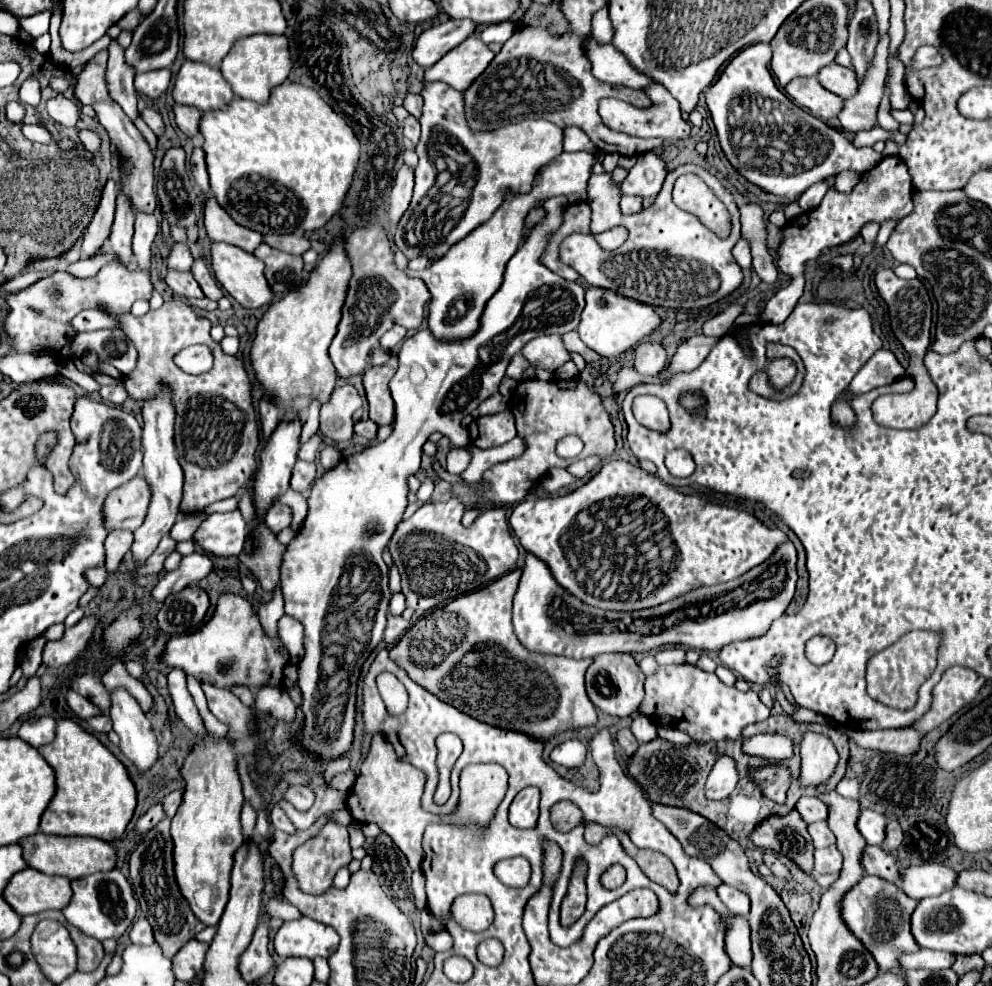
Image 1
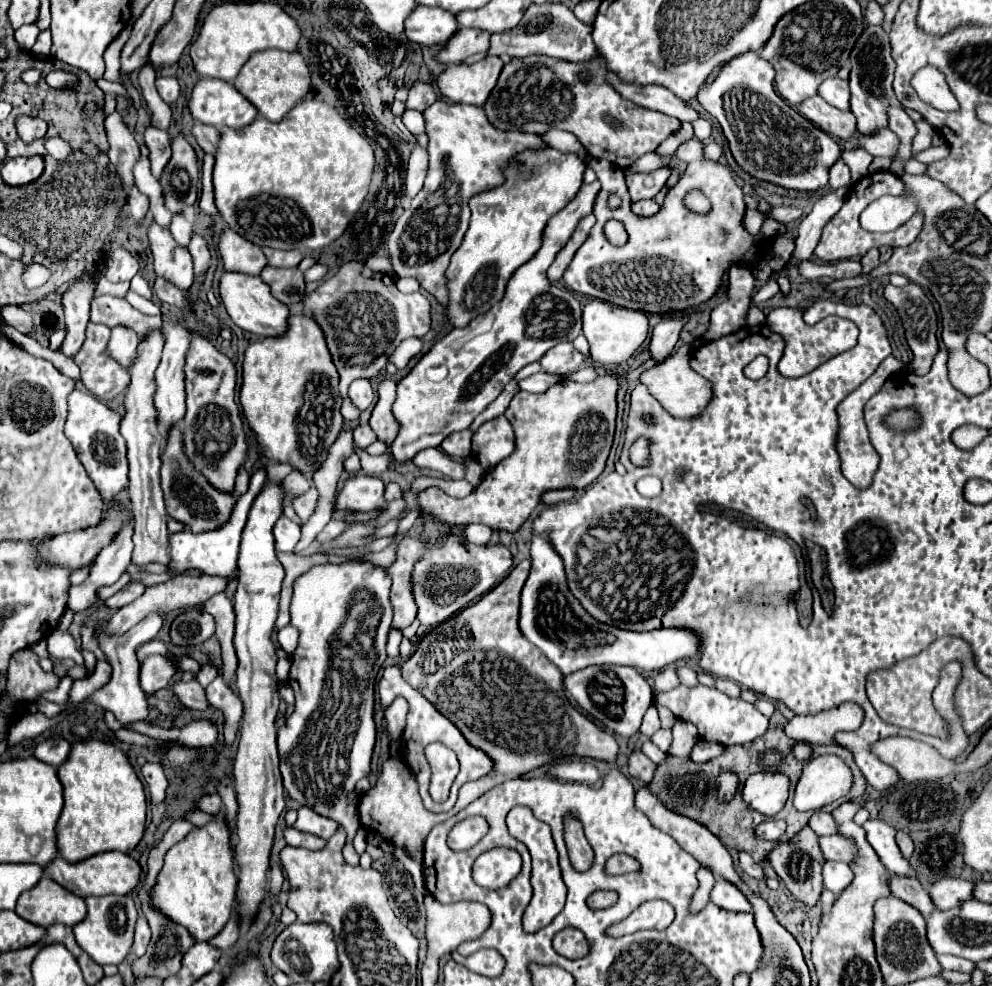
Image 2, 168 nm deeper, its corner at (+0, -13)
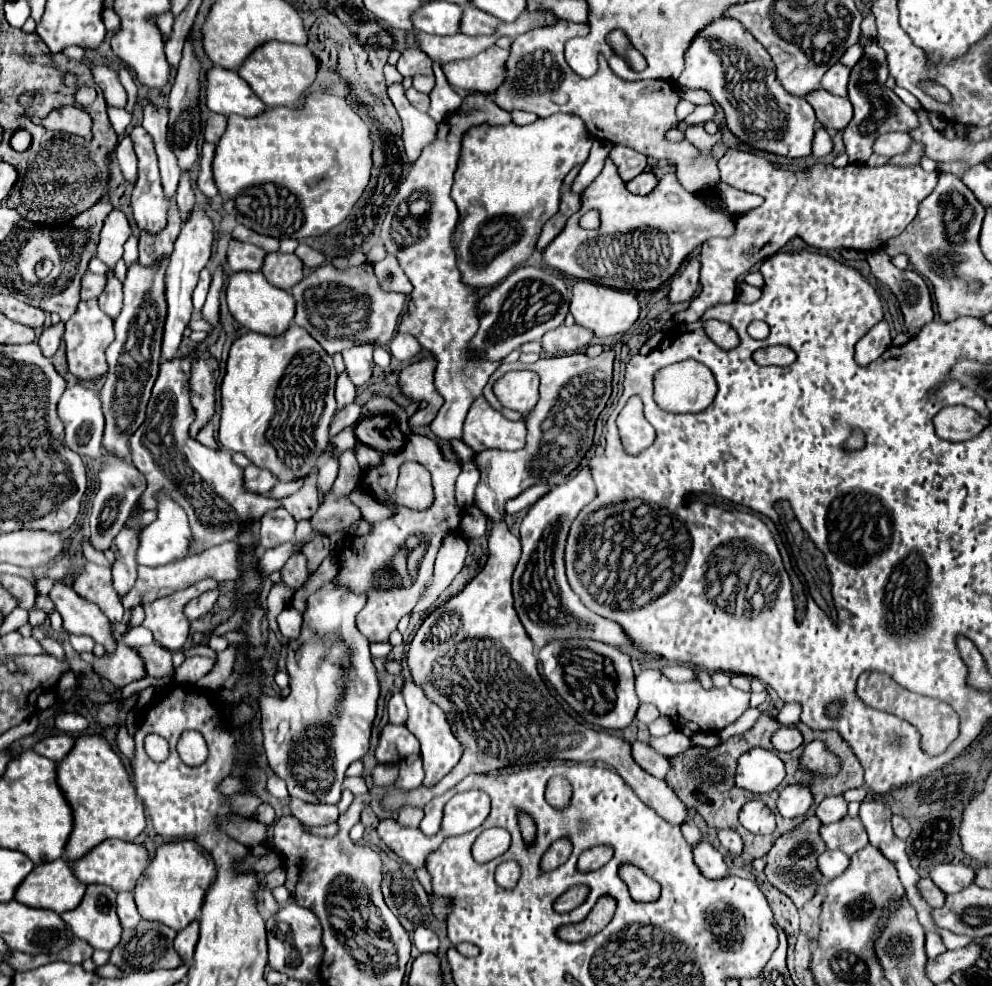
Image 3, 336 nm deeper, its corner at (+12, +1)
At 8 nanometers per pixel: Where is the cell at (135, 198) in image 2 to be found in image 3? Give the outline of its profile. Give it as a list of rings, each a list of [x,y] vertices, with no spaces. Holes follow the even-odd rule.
[[[128,135],[120,139],[118,149],[116,149],[116,155],[118,155],[120,169],[122,169],[122,173],[124,173],[124,179],[126,179],[128,183],[136,183],[138,159],[136,159],[136,153],[134,153],[134,147],[132,147],[132,139],[130,139]]]

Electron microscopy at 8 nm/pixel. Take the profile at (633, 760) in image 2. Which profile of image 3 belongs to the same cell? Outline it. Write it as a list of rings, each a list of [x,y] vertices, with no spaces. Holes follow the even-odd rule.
[[[642,741],[632,743],[632,757],[636,759],[636,763],[642,769],[646,769],[650,775],[654,775],[658,779],[664,779],[670,769],[670,761],[664,755],[660,755],[658,751],[654,751],[648,743],[642,743]]]

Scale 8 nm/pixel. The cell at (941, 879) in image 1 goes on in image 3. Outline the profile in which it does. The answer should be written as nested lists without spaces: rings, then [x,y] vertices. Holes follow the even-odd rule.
[[[940,863],[940,865],[934,865],[930,871],[930,879],[946,895],[966,889],[970,883],[974,883],[974,877],[976,877],[976,871],[964,863]]]

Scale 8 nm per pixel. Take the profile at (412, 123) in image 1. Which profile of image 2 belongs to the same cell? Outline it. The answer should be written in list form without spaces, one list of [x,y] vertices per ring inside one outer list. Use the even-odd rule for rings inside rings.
[[[404,111],[402,121],[404,121],[406,129],[408,129],[414,137],[418,137],[420,133],[424,133],[424,119],[422,119],[422,113],[420,113],[420,111]]]

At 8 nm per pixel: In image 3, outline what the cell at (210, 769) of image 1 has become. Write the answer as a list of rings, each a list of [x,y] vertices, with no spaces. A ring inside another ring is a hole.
[[[190,839],[164,843],[162,847],[158,847],[150,867],[134,889],[138,913],[142,915],[142,919],[158,921],[162,925],[172,927],[174,931],[180,931],[200,917],[204,893],[214,881],[214,877],[214,861],[208,851],[204,851],[198,843]]]

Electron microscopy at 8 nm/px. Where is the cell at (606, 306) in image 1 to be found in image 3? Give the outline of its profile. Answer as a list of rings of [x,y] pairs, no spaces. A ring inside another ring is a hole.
[[[578,281],[572,287],[570,313],[574,315],[578,325],[592,329],[596,337],[610,337],[610,335],[616,335],[616,333],[624,333],[632,327],[632,323],[638,319],[640,305],[638,305],[638,299],[632,291],[608,289],[604,285],[596,285],[592,281]]]

